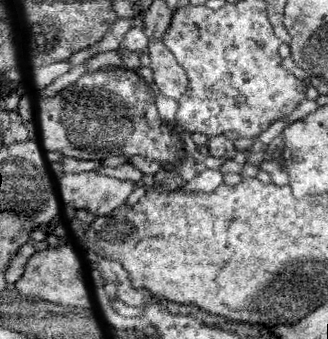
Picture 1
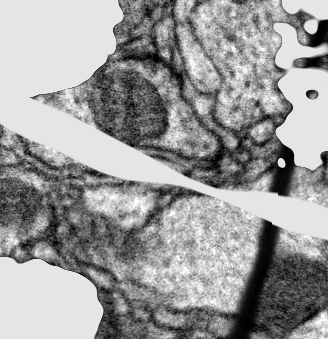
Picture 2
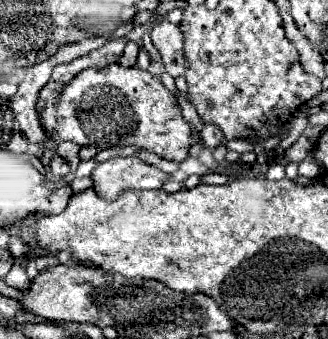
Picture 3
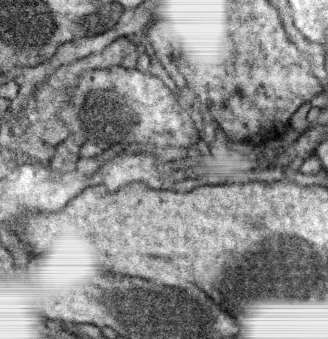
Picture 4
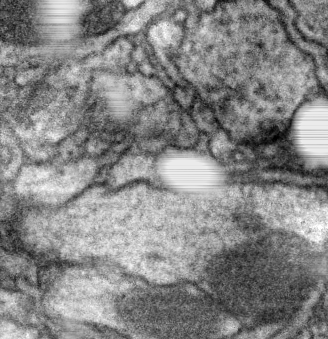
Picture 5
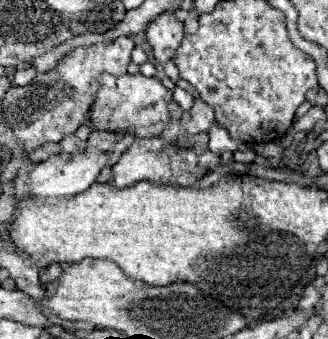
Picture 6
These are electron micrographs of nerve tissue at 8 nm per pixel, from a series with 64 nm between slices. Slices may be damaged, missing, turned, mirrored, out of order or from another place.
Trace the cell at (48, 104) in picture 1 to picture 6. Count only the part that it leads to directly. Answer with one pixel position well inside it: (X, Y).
(122, 105)

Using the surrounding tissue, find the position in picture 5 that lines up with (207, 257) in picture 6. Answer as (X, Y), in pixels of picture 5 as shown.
(207, 257)

